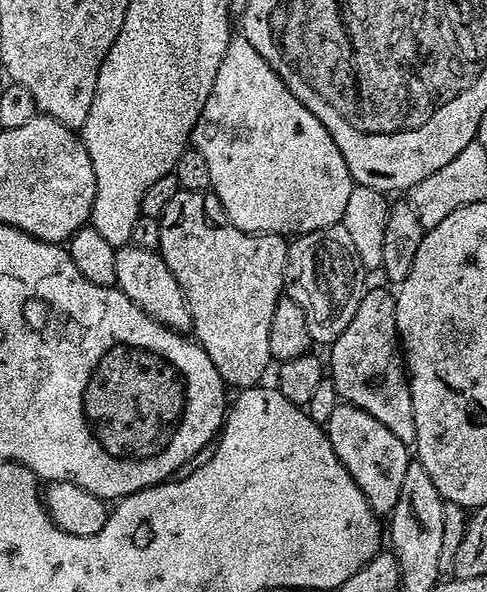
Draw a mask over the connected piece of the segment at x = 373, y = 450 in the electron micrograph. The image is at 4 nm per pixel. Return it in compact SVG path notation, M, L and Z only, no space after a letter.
M337 405L332 415L328 415L324 428L332 443L332 451L336 451L336 459L340 459L356 487L360 487L371 509L375 514L389 515L396 507L405 471L412 460L411 450L403 441L396 439L396 435L392 435L384 423L372 419L372 415L360 411L354 405Z

